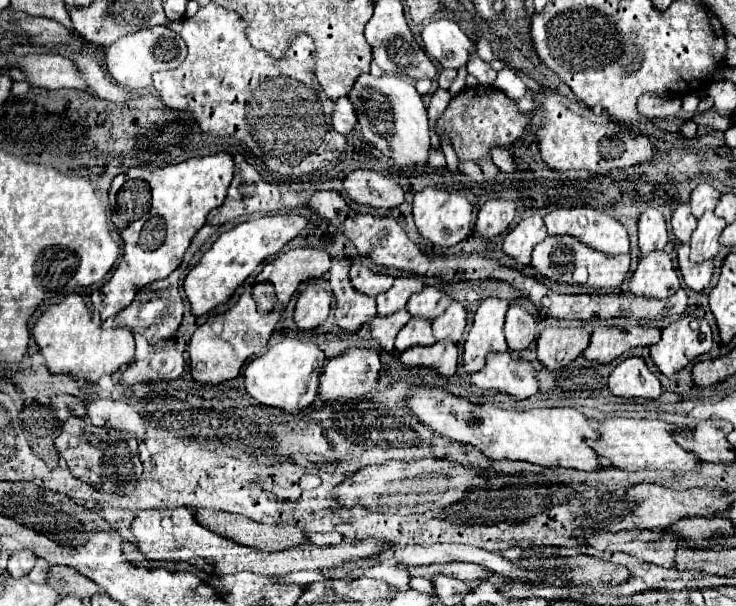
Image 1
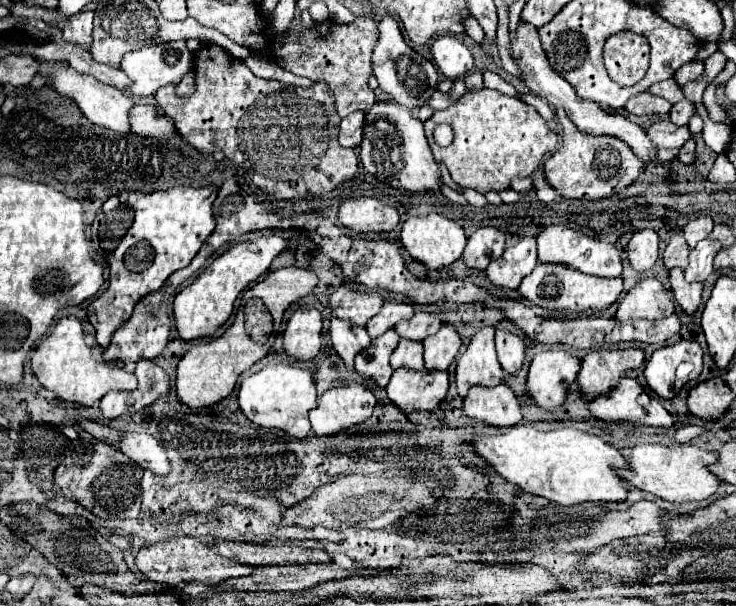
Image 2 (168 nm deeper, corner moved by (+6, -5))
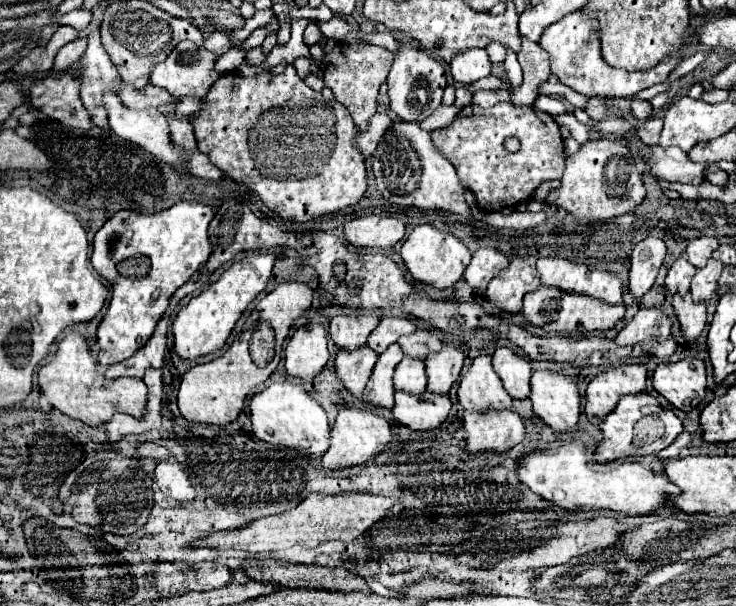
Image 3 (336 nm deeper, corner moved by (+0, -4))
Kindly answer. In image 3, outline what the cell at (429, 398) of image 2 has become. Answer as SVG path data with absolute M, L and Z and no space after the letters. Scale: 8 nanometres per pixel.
M396 393L396 405L392 409L394 419L412 431L430 431L440 427L452 409L450 399L438 395L404 395Z

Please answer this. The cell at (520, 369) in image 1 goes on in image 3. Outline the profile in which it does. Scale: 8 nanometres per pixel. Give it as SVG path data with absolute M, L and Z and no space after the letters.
M486 411L486 415L464 413L466 441L462 449L476 453L506 453L524 439L524 421L514 411Z

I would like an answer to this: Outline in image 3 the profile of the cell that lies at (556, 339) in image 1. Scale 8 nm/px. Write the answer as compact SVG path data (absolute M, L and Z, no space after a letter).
M534 371L530 399L534 415L554 431L564 433L576 427L580 417L580 395L572 377L552 371Z

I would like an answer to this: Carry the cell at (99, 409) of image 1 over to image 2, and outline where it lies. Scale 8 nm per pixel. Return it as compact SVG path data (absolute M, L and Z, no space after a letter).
M122 430L120 440L116 444L130 460L134 460L138 466L152 470L154 474L166 476L170 472L170 462L166 458L166 452L162 444L146 434L136 430Z

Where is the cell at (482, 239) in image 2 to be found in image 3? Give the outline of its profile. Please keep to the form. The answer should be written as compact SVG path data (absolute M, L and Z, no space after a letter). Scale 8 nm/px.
M480 249L474 253L470 267L464 271L464 281L474 289L476 295L484 295L486 285L508 267L506 255L496 249Z

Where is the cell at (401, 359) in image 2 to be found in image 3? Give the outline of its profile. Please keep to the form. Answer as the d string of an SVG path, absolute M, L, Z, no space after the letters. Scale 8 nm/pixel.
M408 355L400 361L394 373L394 389L412 395L422 395L426 391L426 369L424 361L410 359Z

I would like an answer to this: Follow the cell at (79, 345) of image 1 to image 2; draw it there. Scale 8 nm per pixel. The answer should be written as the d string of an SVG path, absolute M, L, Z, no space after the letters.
M62 316L52 334L44 338L32 354L32 372L46 390L52 390L60 400L78 402L82 406L96 406L110 390L136 388L136 376L128 372L122 362L96 362L92 348L84 344L84 330L78 318Z

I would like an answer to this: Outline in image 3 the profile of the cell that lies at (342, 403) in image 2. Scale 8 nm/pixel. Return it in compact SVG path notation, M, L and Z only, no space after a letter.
M344 409L336 417L336 423L330 431L330 449L322 455L322 467L324 469L348 469L354 465L366 465L378 453L382 453L386 445L390 443L392 443L392 433L384 417L374 415L370 411L362 411L362 409Z

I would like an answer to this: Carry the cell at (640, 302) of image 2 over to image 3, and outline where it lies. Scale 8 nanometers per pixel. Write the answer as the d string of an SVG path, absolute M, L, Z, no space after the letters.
M640 307L636 317L618 333L614 339L618 347L634 347L636 343L644 341L666 341L670 337L672 329L672 317L664 315L660 309L646 309Z

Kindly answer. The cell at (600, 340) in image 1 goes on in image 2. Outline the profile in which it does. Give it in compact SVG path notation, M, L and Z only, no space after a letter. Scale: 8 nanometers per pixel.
M624 348L624 350L590 350L582 358L578 372L580 388L586 400L606 394L618 384L626 370L638 368L644 362L644 350Z

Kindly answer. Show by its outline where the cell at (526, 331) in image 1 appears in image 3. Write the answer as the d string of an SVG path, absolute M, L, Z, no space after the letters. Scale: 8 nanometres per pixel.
M498 347L492 355L492 367L504 383L504 389L512 399L530 397L530 363L524 357L518 357L508 347Z

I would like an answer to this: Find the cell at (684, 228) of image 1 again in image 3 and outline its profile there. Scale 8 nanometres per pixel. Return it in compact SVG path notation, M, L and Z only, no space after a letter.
M684 255L678 257L666 275L666 283L664 283L666 291L670 295L676 295L676 293L686 295L690 291L690 281L692 281L694 273L696 273L696 269L688 263L688 259Z

